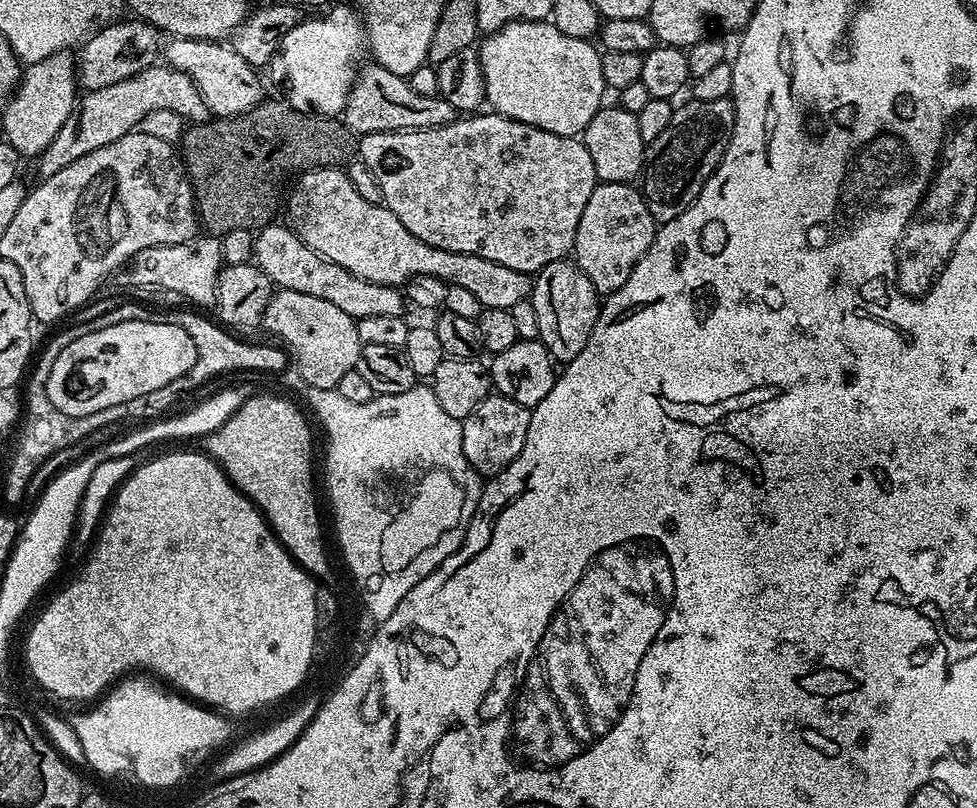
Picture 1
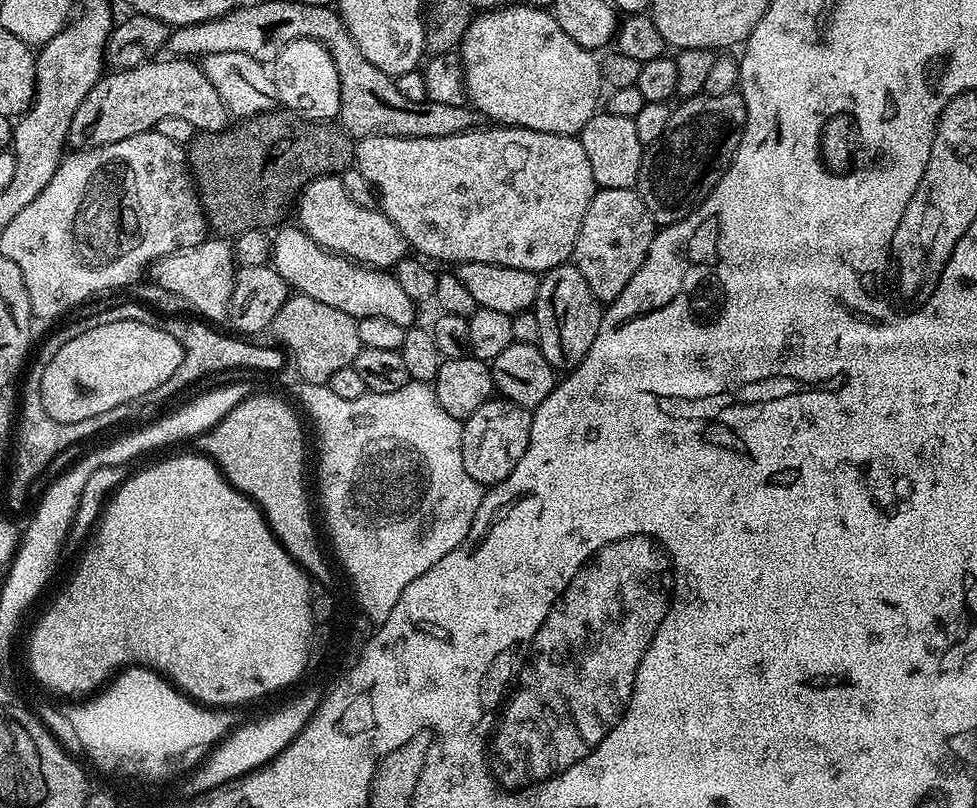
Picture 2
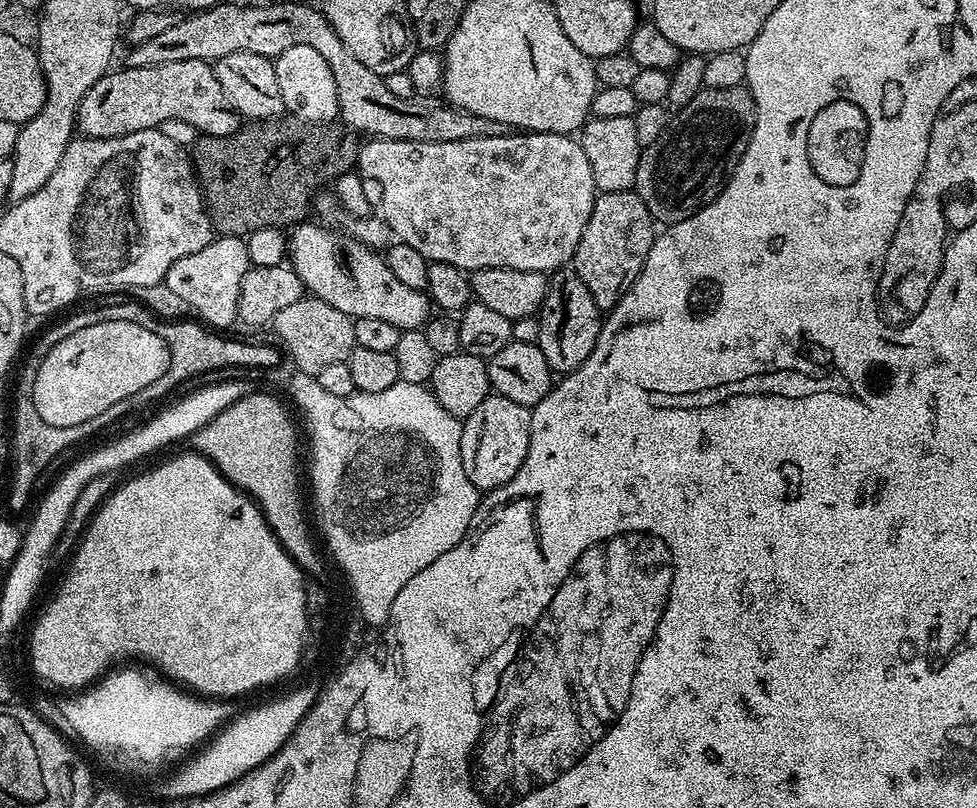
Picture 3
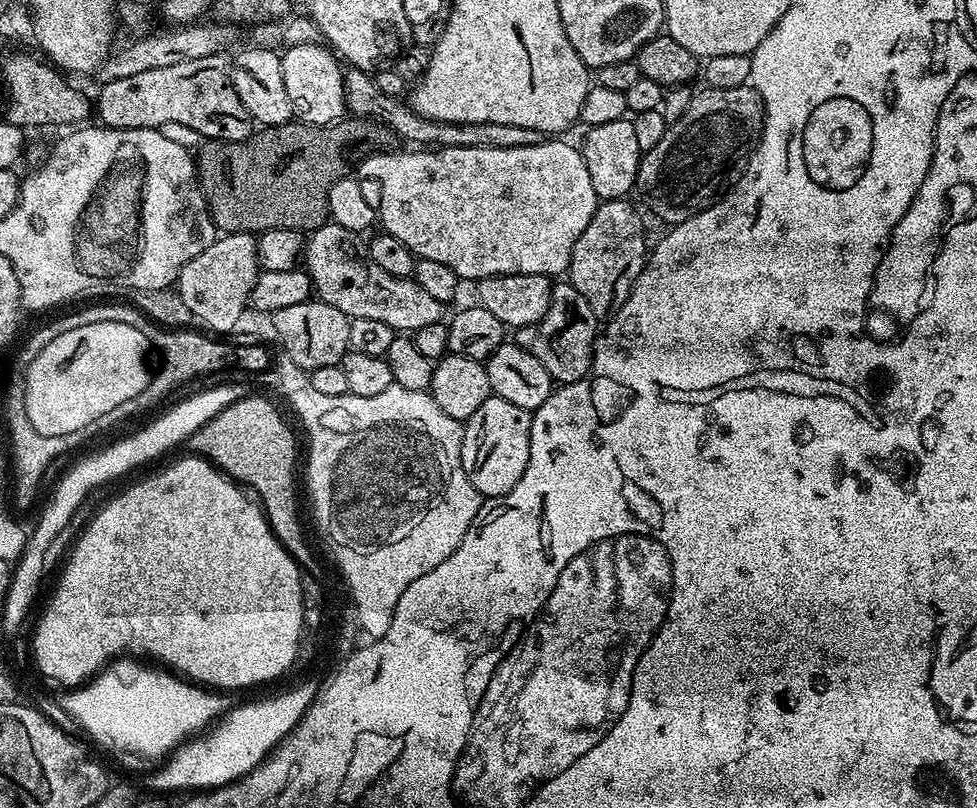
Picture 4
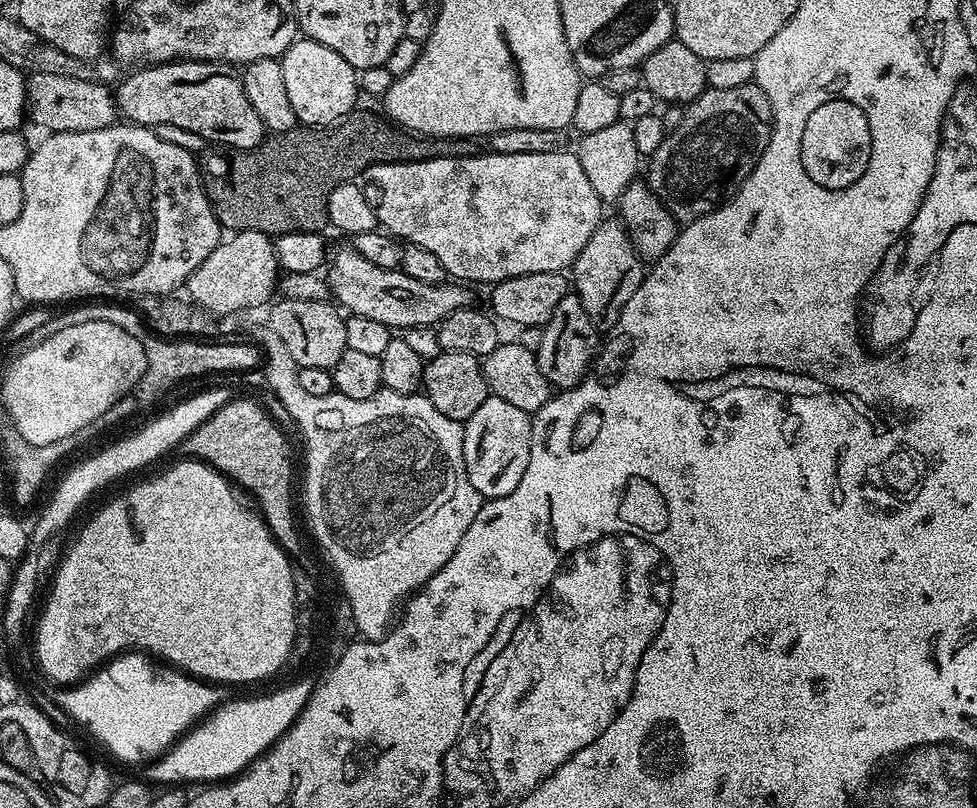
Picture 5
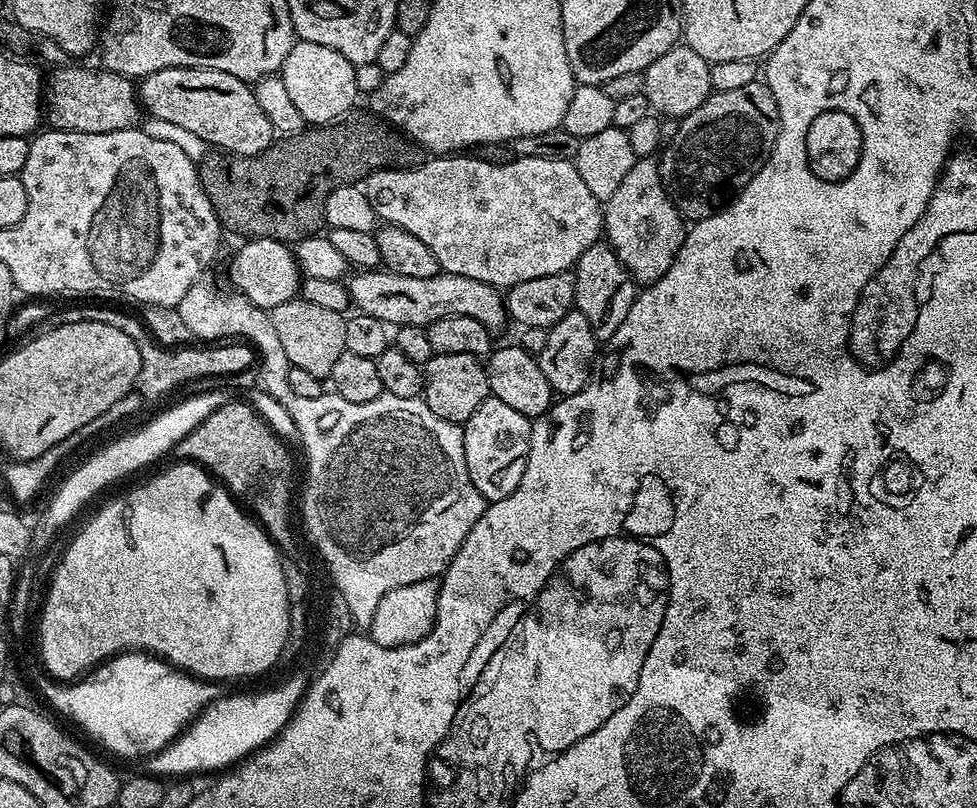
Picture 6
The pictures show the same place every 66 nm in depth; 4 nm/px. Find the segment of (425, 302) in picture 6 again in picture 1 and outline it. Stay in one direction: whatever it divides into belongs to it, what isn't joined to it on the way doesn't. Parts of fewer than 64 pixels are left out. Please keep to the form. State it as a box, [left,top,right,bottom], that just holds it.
[254,222,406,321]

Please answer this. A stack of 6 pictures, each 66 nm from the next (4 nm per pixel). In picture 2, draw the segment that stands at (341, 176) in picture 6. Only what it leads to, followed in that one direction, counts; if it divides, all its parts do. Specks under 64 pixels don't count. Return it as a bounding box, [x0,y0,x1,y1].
[186,112,350,238]

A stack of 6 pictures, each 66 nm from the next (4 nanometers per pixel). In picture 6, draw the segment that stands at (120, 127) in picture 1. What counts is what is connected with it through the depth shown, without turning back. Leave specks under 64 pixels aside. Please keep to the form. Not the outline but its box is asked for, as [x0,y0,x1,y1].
[138,68,278,157]

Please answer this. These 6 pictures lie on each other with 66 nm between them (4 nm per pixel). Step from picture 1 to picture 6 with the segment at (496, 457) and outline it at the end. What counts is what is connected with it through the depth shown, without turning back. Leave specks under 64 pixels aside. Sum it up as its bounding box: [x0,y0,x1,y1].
[462,395,533,501]

